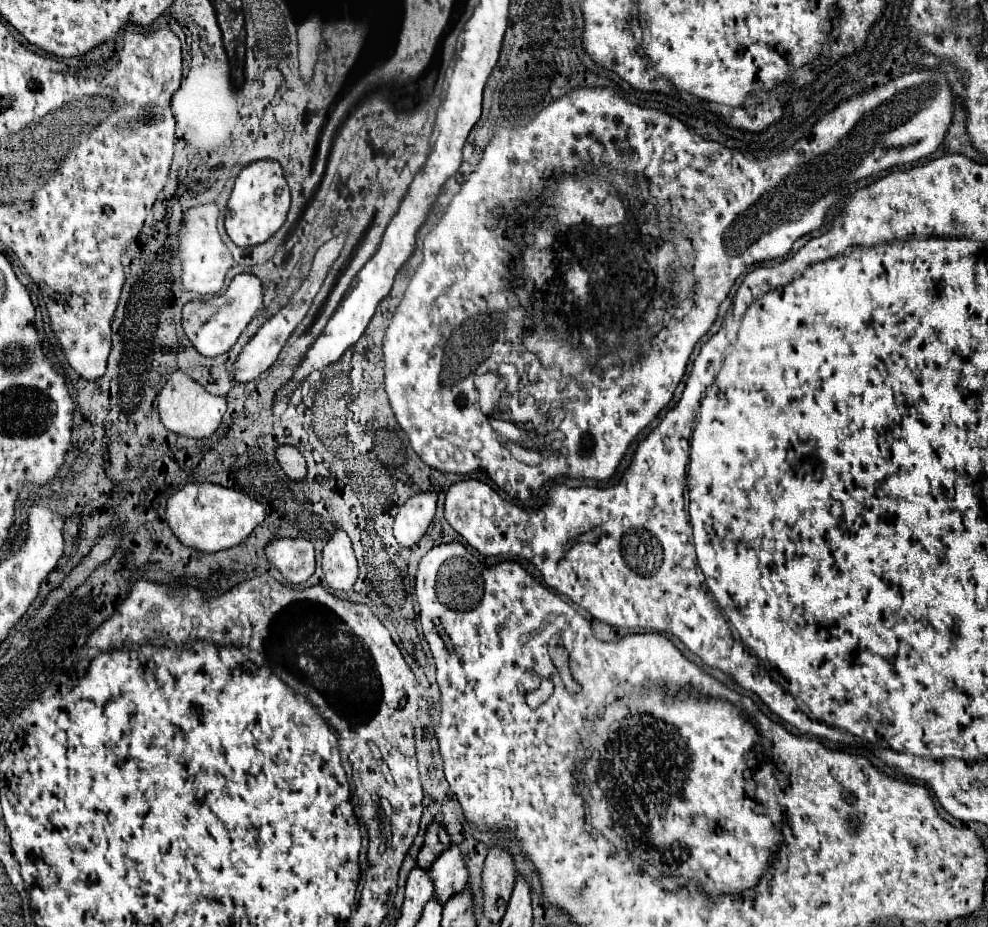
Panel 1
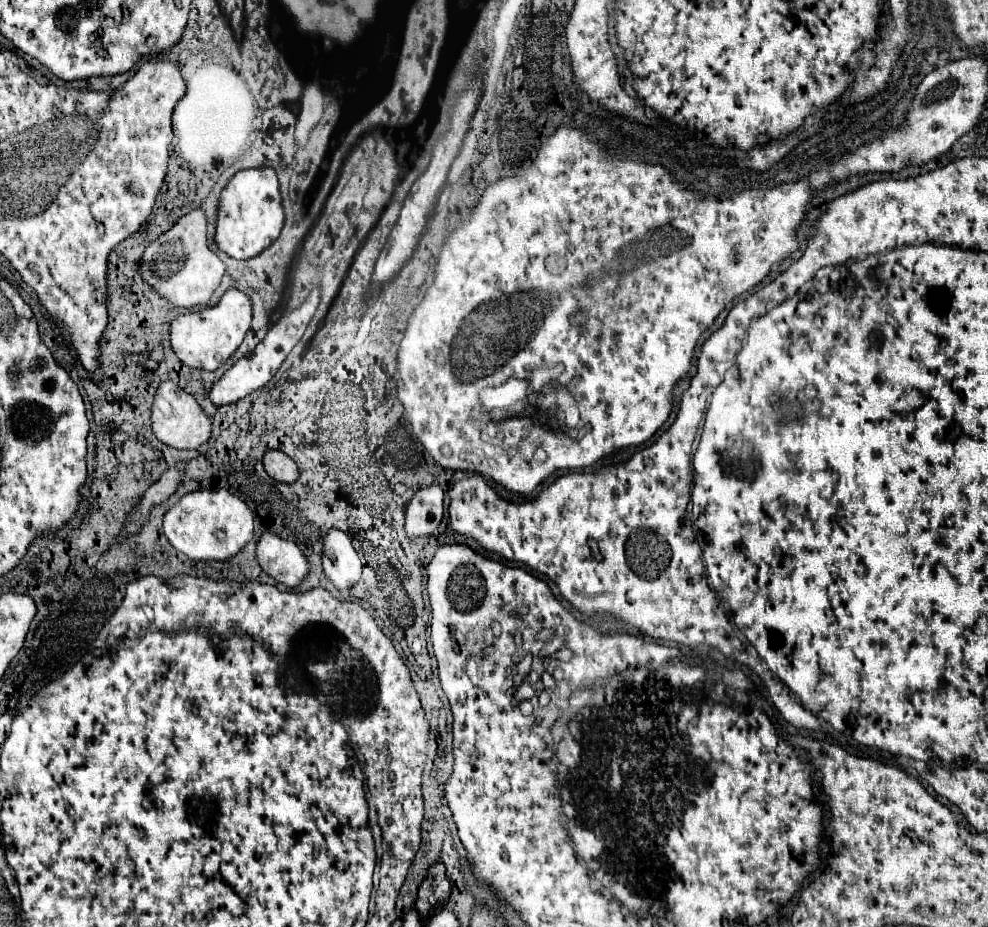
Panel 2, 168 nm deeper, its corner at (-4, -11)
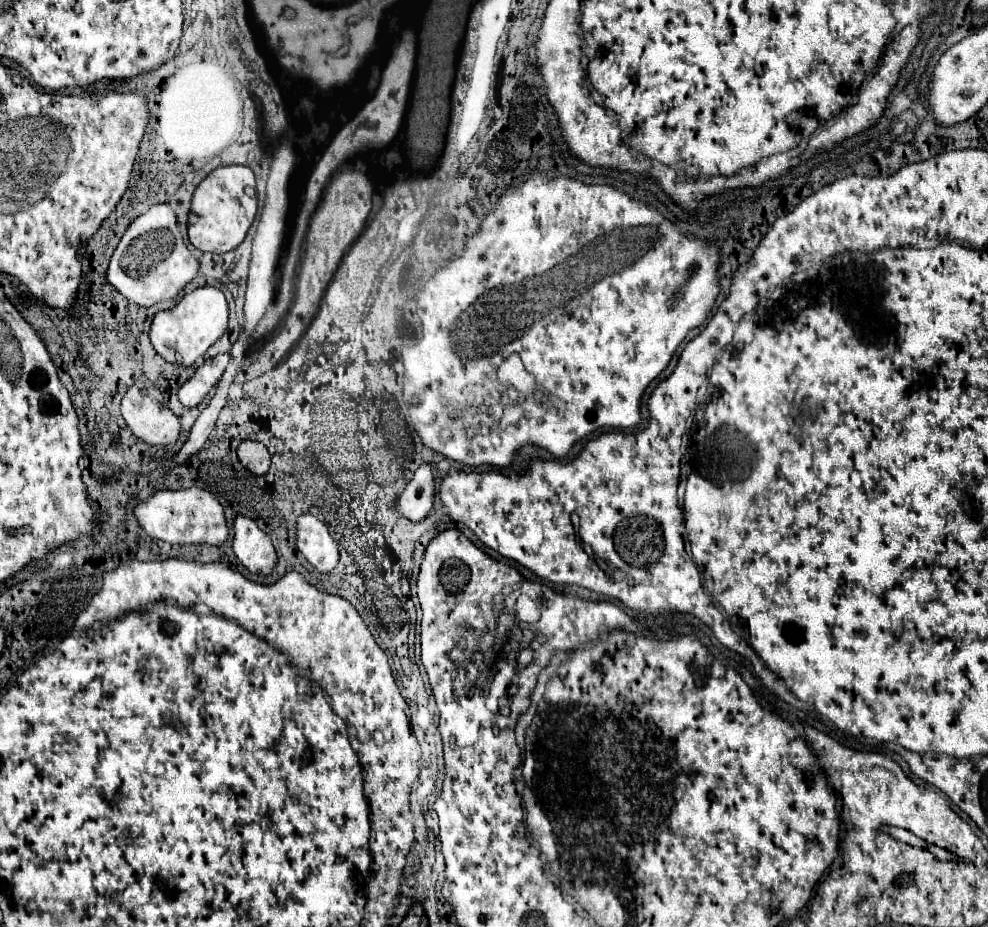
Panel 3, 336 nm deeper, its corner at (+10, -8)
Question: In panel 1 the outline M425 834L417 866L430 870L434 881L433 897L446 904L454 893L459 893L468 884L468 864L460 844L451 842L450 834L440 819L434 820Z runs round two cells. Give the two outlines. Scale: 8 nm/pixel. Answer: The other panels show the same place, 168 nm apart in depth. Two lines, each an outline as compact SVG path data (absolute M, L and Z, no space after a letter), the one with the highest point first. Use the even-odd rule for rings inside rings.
M440 819L434 820L428 826L425 834L424 844L417 856L417 866L430 870L434 860L437 860L438 856L441 856L441 853L445 852L446 848L451 845L451 837Z
M451 842L445 852L434 860L430 876L434 881L433 897L442 904L468 884L469 868L460 844Z

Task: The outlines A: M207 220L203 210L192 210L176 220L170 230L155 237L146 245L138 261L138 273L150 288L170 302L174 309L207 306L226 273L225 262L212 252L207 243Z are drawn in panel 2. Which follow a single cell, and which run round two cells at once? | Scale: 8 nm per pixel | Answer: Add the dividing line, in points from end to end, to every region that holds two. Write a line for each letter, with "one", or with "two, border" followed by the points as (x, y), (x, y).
A: one

